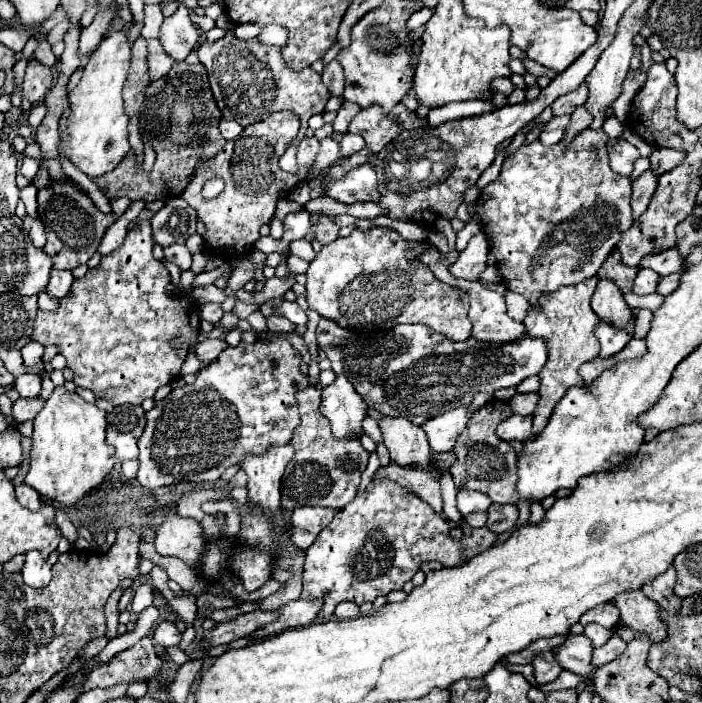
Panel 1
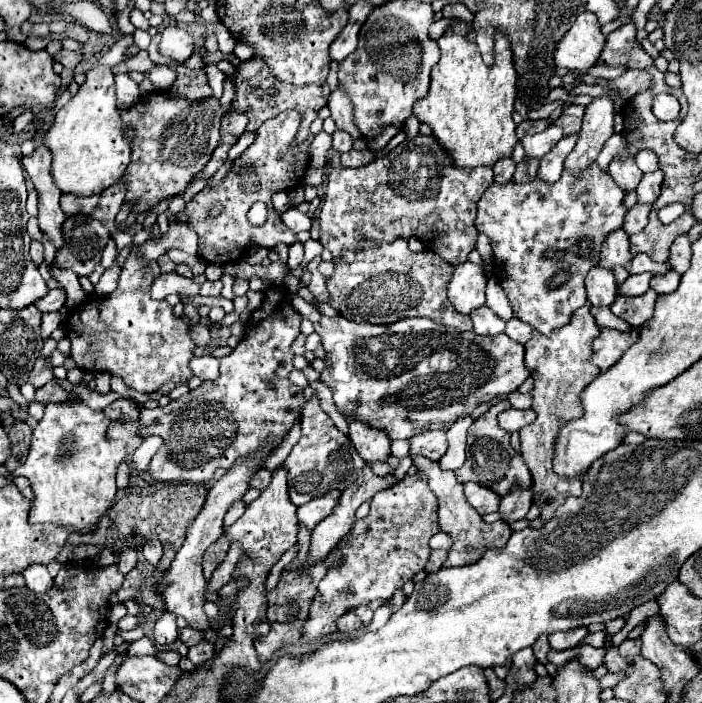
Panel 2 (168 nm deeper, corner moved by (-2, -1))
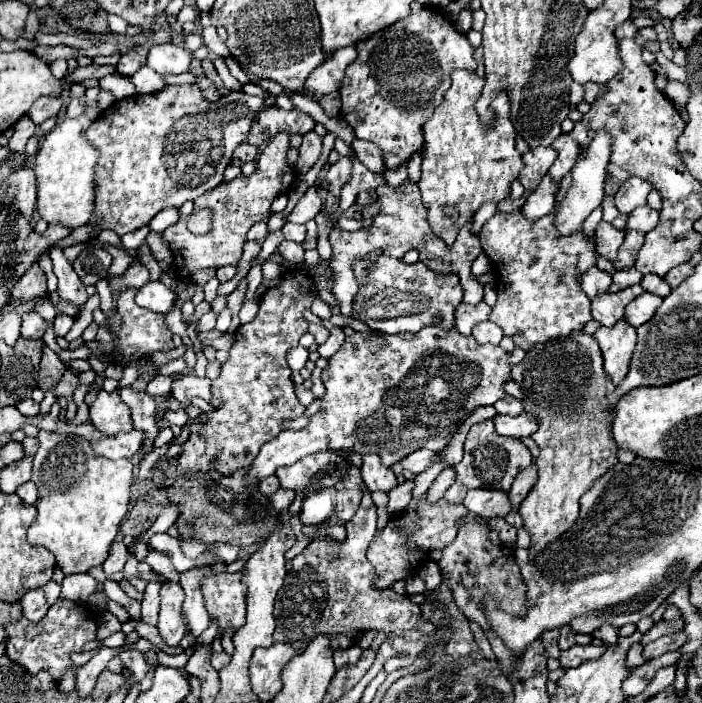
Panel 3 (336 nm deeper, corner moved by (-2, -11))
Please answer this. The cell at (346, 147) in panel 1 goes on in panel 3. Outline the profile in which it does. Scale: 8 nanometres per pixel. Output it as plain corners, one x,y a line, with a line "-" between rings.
356,157
352,159
352,173
350,173
350,179
342,185
342,191
340,191
340,211
346,211
352,203
354,203
354,199
356,199
356,195
360,193
360,191
370,191
370,189
374,189
374,187
380,187
382,183
386,183
384,181
384,177
380,175
380,173
372,173
370,169
366,169

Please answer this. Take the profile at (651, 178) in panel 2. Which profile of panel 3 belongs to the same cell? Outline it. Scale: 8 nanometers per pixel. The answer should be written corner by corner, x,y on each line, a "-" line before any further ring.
642,205
630,213
626,229
636,229
642,233
648,233
652,227
656,227
656,223
658,223
658,211
652,209
650,205

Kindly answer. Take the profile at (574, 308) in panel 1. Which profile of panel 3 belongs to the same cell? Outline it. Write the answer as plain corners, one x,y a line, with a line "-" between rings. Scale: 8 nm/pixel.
574,333
574,343
570,343
568,336
566,341
559,339
532,347
526,353
526,357
518,365
514,365
512,379
524,391
524,399
522,399
524,409
530,415
534,415
540,425
540,429
532,435
532,439
540,449
540,455
534,459
534,465
538,469
538,479
530,489
528,497
524,499
524,503
520,505
518,513
524,519
524,527
532,535
532,545
530,545
532,551
542,551
550,541
558,539
570,527
570,523
574,523
574,519
578,517
578,499
590,489
590,483
602,477
610,469
610,465
618,463
616,443
610,433
610,421
614,419
614,411
610,411
606,419
598,419
598,411
602,411
602,403
606,403
606,395
614,389
614,385
604,371
602,353
596,339
586,333

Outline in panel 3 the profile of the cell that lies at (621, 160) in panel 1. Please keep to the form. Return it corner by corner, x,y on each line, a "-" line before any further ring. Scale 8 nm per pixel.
628,177
618,193
614,195
616,197
616,207
620,213
632,213
634,207
640,207
640,205
646,205
646,197
650,193
652,185
646,183
644,179
638,179
638,177

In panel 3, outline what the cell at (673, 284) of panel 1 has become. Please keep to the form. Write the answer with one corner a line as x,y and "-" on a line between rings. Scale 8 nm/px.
644,275
642,277
642,283
640,283
648,293
654,293
654,295
660,295
660,297
666,297
666,295
670,295
670,285
662,279
662,277
658,277
658,275

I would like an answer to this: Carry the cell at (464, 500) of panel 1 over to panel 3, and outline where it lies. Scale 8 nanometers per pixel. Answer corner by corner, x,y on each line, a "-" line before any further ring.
486,489
468,491
466,499
464,499
464,507
468,511
484,517
484,519
506,517
512,511
508,493
504,493
504,491
486,491

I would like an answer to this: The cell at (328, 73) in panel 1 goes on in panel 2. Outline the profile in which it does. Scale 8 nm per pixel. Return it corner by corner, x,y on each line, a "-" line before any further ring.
342,89
334,91
330,95
330,101
328,101
328,109
332,111
332,119
336,121
336,127
350,133
350,137
354,139
360,139
362,133
358,133
358,127
354,125
354,119
352,119
352,103
350,99
346,97
346,93

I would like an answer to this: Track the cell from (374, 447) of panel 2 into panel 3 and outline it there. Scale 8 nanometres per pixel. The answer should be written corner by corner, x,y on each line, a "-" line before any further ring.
362,455
362,479
368,485
370,491
384,491
388,493
398,485
396,475
390,467
382,465
382,459
378,455

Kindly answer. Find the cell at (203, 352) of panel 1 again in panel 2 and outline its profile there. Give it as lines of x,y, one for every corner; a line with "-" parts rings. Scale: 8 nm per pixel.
202,355
202,357
194,357
190,361
190,369
202,381
214,381
214,379
218,379
218,363
220,361
216,357

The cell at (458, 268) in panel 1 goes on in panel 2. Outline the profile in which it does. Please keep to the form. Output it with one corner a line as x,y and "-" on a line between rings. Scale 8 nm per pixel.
468,261
454,267
448,285
448,299
458,313
468,315
470,311
486,303
484,289
486,289
486,277
482,273
482,267

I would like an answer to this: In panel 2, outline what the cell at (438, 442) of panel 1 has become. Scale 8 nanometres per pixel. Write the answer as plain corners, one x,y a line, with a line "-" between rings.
434,429
434,431
422,431
416,437
410,439
410,457
428,457
430,461
440,461
440,457
446,453
448,441
446,431

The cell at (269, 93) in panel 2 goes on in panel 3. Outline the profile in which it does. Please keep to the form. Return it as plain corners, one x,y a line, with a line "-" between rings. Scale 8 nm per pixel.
264,105
252,121
247,140
251,145
259,147
268,143
268,139
274,137
278,131
304,135
312,131
314,125
314,119
300,109
286,111
276,105

